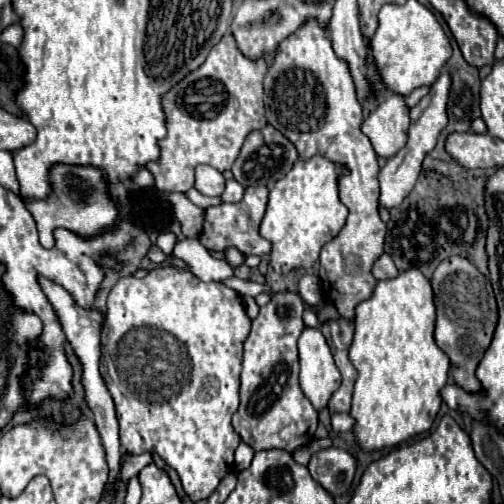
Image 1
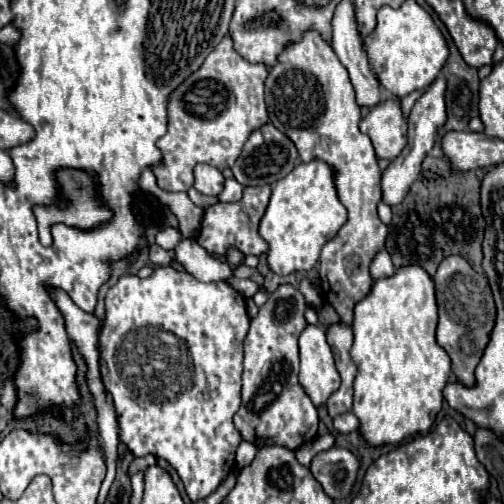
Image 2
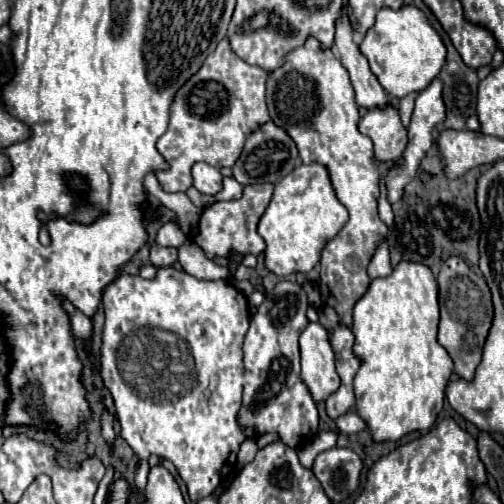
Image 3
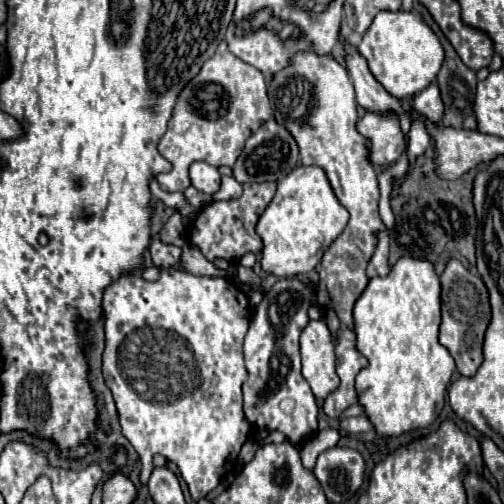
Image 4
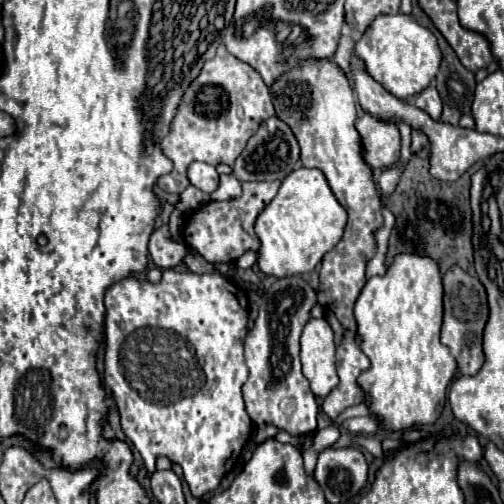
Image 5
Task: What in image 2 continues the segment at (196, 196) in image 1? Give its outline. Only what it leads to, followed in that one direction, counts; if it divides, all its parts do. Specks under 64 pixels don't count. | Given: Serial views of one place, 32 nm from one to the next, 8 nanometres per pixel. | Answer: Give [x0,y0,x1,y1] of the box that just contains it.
[188,188,218,208]

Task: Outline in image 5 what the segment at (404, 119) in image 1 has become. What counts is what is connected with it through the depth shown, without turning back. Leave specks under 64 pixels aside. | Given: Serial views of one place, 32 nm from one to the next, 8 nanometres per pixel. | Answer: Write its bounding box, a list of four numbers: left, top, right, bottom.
[356,114,400,170]

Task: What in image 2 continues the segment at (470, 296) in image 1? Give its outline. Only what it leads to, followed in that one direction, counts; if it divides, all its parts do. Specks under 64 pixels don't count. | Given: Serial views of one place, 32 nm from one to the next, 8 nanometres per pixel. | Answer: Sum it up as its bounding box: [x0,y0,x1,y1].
[434,256,496,386]

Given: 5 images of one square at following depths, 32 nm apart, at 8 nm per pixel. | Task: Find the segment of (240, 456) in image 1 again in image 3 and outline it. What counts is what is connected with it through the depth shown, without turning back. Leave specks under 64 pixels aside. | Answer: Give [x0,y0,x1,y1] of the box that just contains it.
[238,440,258,464]

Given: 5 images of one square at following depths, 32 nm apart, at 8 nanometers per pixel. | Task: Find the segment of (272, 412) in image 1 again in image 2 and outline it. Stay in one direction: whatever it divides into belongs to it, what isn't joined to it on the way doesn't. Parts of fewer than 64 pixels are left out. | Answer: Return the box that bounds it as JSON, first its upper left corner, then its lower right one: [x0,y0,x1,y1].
[234,284,318,450]

